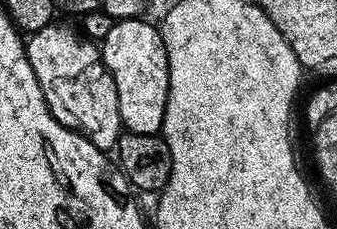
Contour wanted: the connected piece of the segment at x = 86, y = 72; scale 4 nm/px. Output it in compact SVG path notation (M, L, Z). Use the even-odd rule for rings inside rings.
M52 23L48 27L42 28L38 33L31 34L25 46L26 57L36 72L37 82L40 83L45 102L48 103L53 117L62 126L82 133L98 150L105 153L111 152L117 146L124 130L120 119L116 83L103 61L99 46L79 32L75 31L74 33L70 29L58 26L58 23Z

